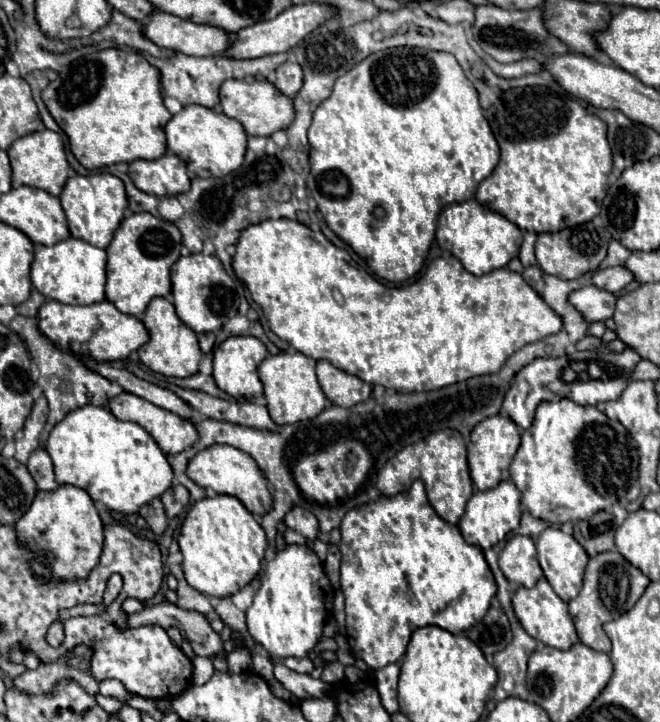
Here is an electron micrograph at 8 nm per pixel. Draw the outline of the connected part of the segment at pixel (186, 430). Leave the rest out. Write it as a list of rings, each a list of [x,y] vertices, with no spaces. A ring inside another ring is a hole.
[[[122,392],[120,396],[112,398],[108,406],[110,406],[110,412],[118,420],[132,420],[132,422],[140,424],[156,440],[156,444],[162,448],[162,452],[166,452],[166,454],[178,454],[178,452],[186,450],[188,446],[192,446],[198,440],[196,428],[194,428],[194,424],[190,420],[184,420],[184,418],[176,416],[174,412],[168,412],[168,410],[164,410],[160,406],[154,406],[152,402],[148,402],[148,400],[144,400],[144,398],[136,396],[136,394]]]

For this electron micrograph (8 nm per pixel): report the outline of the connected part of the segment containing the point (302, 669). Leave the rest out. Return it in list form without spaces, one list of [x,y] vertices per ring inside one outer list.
[[[286,658],[284,664],[294,670],[294,672],[300,672],[300,674],[310,674],[314,670],[314,664],[310,658]]]

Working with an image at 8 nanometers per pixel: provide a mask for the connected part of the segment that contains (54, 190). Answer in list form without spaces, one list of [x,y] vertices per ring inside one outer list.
[[[42,130],[42,132],[32,132],[28,136],[22,136],[8,148],[8,156],[12,166],[12,180],[16,184],[34,186],[34,188],[50,192],[52,196],[60,196],[68,178],[68,168],[70,168],[60,134],[52,130]]]

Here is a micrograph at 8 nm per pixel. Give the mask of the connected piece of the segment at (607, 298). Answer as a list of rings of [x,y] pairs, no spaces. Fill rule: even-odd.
[[[592,284],[570,294],[570,302],[582,312],[582,316],[588,322],[598,322],[598,320],[612,318],[614,308],[616,308],[616,300],[618,298],[612,292],[596,288]]]

